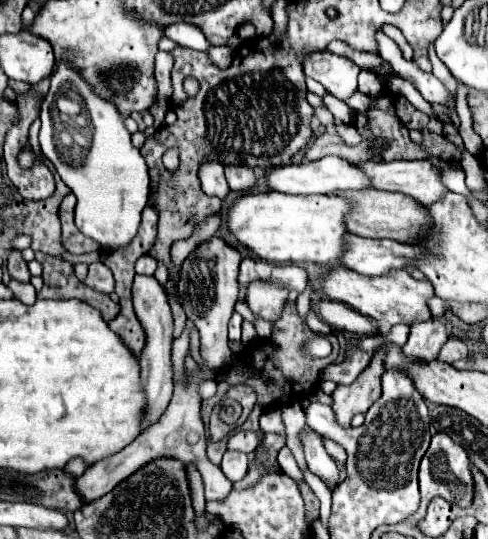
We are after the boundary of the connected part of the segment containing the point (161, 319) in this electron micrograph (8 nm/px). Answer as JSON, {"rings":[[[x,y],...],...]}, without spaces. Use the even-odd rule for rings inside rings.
{"rings":[[[135,274],[135,280],[133,280],[133,306],[135,306],[137,318],[143,326],[143,332],[147,336],[145,348],[141,352],[141,378],[143,378],[145,394],[147,394],[147,422],[145,422],[145,428],[147,428],[167,408],[167,404],[171,400],[171,392],[173,392],[173,364],[171,364],[173,318],[171,318],[171,308],[167,304],[165,290],[153,276]]]}

